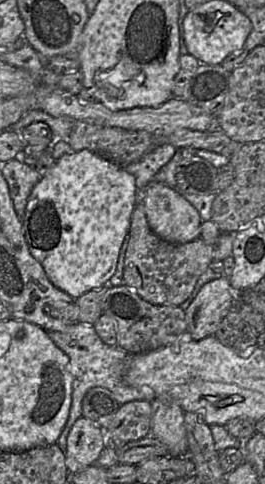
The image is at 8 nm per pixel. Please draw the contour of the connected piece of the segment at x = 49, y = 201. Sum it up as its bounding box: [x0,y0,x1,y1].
[21,149,136,298]

